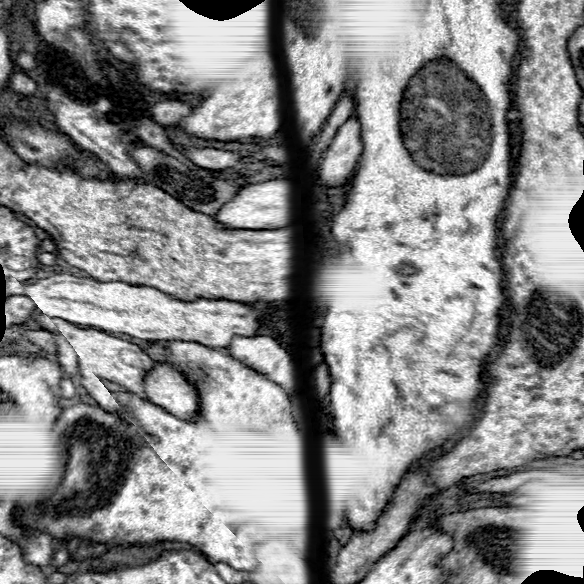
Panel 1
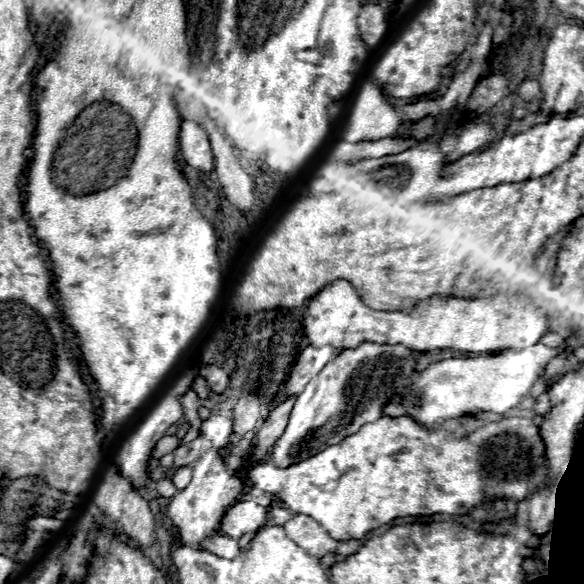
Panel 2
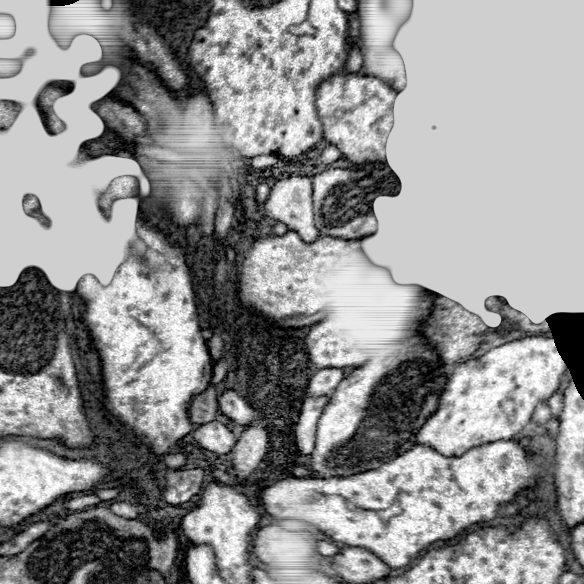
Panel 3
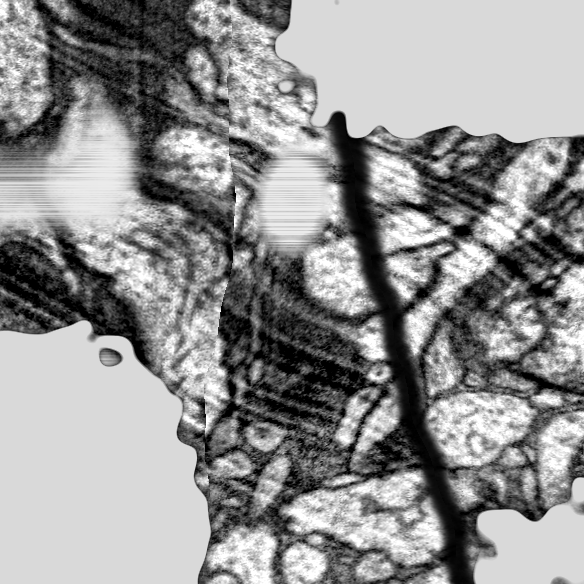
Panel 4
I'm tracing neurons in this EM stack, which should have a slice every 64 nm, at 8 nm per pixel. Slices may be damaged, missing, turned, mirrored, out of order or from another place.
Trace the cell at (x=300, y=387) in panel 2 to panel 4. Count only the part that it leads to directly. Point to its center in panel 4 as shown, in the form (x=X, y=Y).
(x=379, y=374)

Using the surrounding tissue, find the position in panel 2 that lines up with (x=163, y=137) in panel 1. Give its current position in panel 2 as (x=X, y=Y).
(x=401, y=138)

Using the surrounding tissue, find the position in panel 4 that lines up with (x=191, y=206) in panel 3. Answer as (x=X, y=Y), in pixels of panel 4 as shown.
(x=219, y=164)

